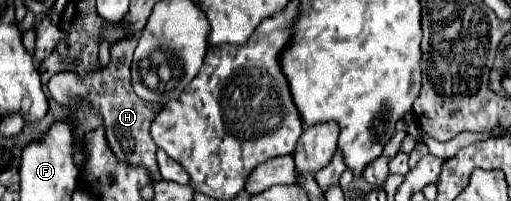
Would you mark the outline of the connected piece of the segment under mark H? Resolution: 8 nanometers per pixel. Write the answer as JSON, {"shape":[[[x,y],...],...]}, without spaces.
{"shape":[[[135,31],[133,35],[127,35],[127,37],[119,39],[111,47],[111,63],[103,71],[91,71],[83,77],[73,73],[73,71],[63,71],[63,73],[51,77],[49,91],[51,91],[51,95],[57,103],[67,105],[71,109],[77,107],[77,101],[73,97],[85,97],[91,103],[91,107],[99,115],[103,115],[107,141],[109,141],[109,147],[113,149],[113,153],[121,161],[127,161],[131,165],[141,165],[141,167],[149,169],[151,175],[155,177],[155,183],[157,183],[157,181],[161,181],[157,159],[155,159],[157,145],[153,143],[153,139],[149,135],[149,125],[151,125],[151,115],[159,113],[161,105],[151,105],[151,103],[139,99],[135,95],[133,87],[131,87],[131,73],[129,73],[133,51],[135,51],[139,35],[141,35],[141,31]]]}

